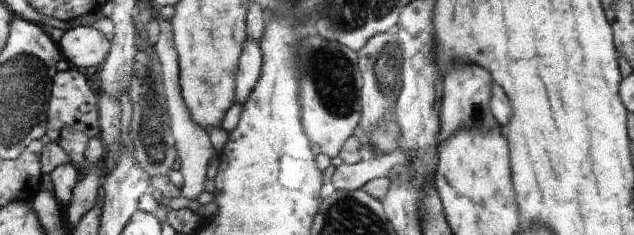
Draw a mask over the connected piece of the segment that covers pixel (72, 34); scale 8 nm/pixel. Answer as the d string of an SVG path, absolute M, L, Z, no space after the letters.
M89 24L66 30L59 45L72 68L97 67L109 55L109 41Z

